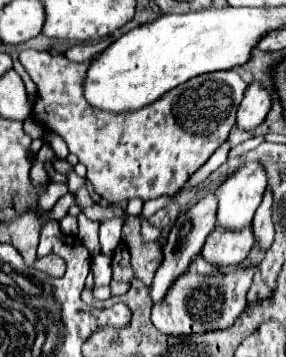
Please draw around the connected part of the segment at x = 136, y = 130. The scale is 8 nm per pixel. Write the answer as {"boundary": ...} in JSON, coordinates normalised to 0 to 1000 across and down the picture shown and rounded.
{"boundary":[[[98,137],[70,148],[70,176],[133,244],[133,272],[112,311],[119,333],[161,361],[189,361],[231,395],[245,429],[259,429],[280,457],[301,462],[301,501],[329,518],[336,541],[385,569],[420,569],[427,557],[462,552],[517,563],[559,546],[615,541],[657,507],[657,496],[685,485],[734,445],[734,434],[797,389],[797,373],[825,339],[825,305],[867,244],[825,204],[825,193],[748,199],[741,210],[685,216],[657,232],[636,232],[629,244],[615,244],[615,255],[594,255],[587,266],[573,266],[573,277],[552,277],[524,300],[413,322],[329,305],[294,283],[287,227],[308,193],[308,171],[252,176],[224,154],[175,154],[168,143]]]}

